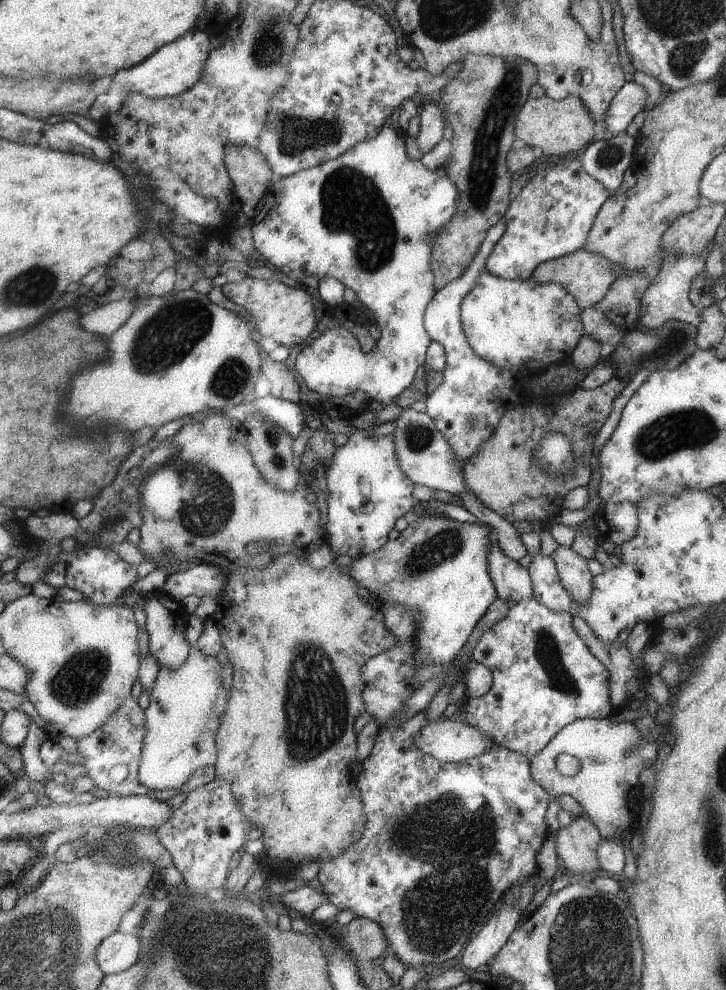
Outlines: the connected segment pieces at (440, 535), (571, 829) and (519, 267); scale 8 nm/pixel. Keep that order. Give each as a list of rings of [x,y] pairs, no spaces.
[[[417,517],[409,519],[408,526],[401,532],[394,540],[388,540],[383,547],[379,547],[376,551],[370,552],[366,555],[361,555],[356,558],[354,562],[351,562],[349,566],[341,566],[345,568],[345,572],[358,582],[359,585],[364,586],[370,593],[376,596],[376,599],[380,601],[381,607],[389,605],[405,605],[410,609],[415,609],[420,616],[420,622],[416,628],[416,639],[412,641],[416,644],[416,655],[418,662],[431,662],[448,664],[451,660],[461,652],[464,644],[468,640],[468,636],[472,634],[473,628],[483,618],[485,611],[488,610],[489,604],[493,602],[496,596],[495,585],[493,584],[492,577],[488,573],[488,545],[490,544],[489,538],[493,538],[489,528],[483,523],[462,523],[449,517]]]
[[[587,816],[572,817],[566,828],[557,829],[555,842],[557,857],[562,860],[562,870],[573,874],[601,872],[597,847],[599,838],[596,826]]]
[[[560,158],[532,179],[508,203],[506,225],[487,255],[484,268],[493,276],[507,280],[530,280],[540,263],[572,253],[587,242],[593,219],[610,192],[585,172],[578,159]]]

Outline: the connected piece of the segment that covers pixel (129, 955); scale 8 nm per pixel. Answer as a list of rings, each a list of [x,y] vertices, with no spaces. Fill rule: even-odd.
[[[117,931],[98,948],[97,960],[105,974],[120,973],[137,962],[140,940],[135,935]]]

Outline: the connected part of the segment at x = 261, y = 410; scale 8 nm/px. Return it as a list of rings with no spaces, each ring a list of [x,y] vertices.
[[[271,395],[239,403],[221,413],[239,422],[242,422],[249,413],[259,413],[264,419],[278,424],[278,427],[281,427],[293,440],[297,438],[305,425],[303,411],[298,403],[276,399]]]

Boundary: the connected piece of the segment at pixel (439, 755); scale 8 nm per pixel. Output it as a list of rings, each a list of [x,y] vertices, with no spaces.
[[[447,716],[437,718],[421,728],[413,742],[421,751],[440,761],[462,761],[497,746],[478,728],[454,722]]]

